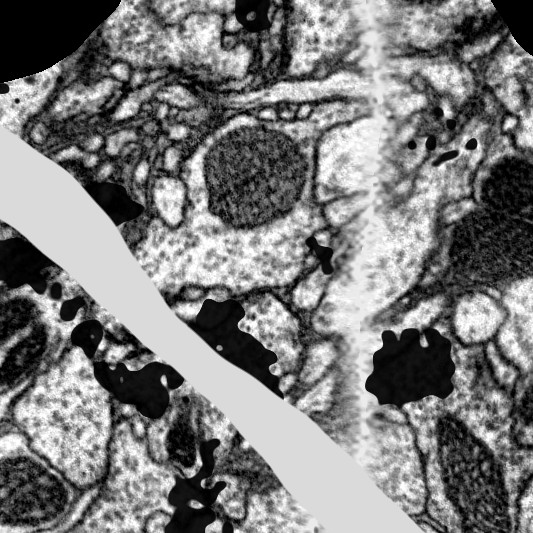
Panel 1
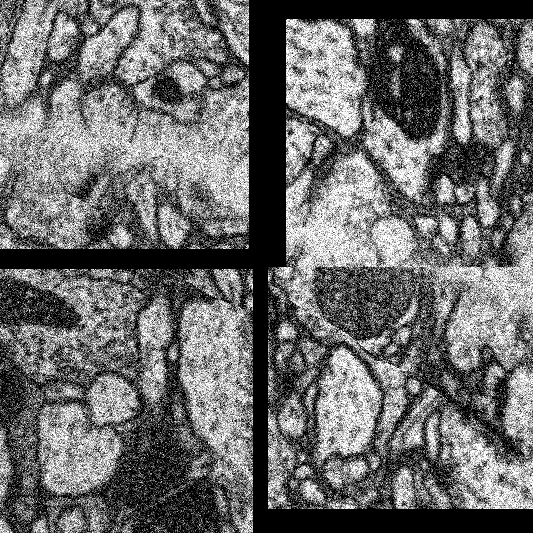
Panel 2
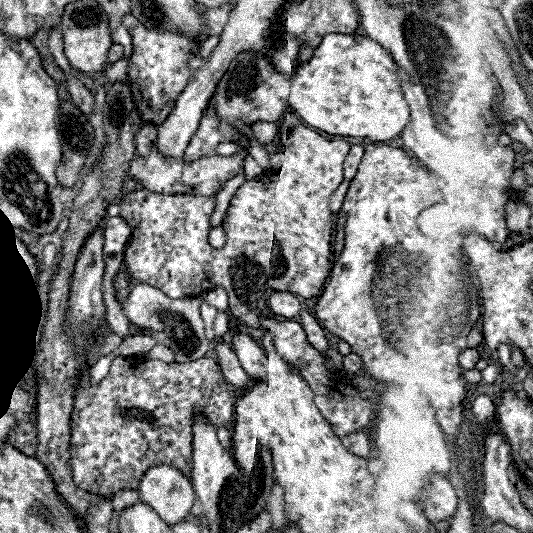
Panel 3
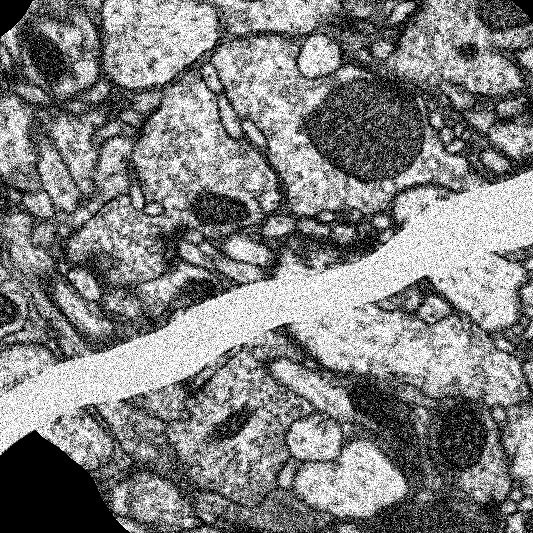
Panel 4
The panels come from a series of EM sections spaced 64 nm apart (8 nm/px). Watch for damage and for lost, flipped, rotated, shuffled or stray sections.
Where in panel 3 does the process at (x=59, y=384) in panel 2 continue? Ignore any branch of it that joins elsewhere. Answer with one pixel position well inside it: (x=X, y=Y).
(x=123, y=499)

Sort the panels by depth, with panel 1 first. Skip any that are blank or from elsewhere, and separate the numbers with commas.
1, 2, 4, 3

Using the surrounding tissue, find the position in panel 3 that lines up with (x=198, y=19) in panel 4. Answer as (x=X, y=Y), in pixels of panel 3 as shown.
(x=386, y=107)

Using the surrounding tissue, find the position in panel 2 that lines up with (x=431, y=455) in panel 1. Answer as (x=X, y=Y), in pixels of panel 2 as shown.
(x=42, y=280)

